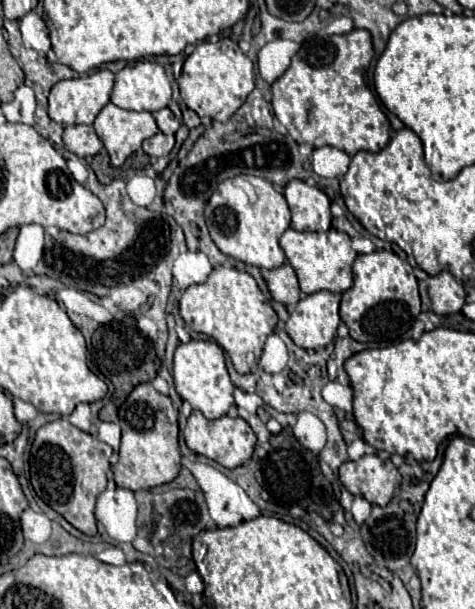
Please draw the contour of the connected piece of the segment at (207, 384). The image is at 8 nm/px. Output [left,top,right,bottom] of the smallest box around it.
[174,340,234,420]

